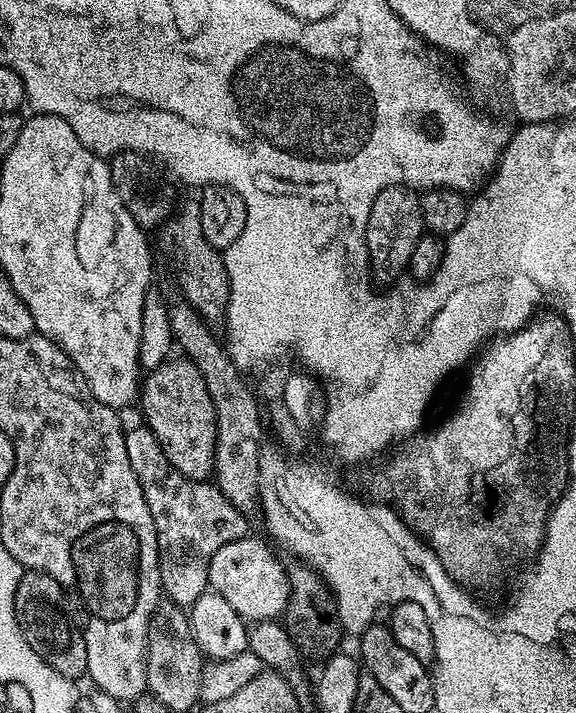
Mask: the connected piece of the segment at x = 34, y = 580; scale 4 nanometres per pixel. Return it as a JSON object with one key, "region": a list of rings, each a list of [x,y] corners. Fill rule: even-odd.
{"region":[[[26,570],[18,582],[18,588],[14,590],[14,610],[26,642],[46,663],[58,670],[58,674],[76,682],[79,676],[87,673],[84,633],[81,625],[68,617],[70,608],[66,603],[64,588],[54,582],[50,574]]]}

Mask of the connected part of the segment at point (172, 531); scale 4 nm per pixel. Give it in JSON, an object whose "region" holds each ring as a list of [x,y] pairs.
{"region":[[[129,427],[124,433],[124,441],[130,466],[142,486],[146,506],[150,506],[150,518],[154,518],[160,559],[160,586],[163,595],[171,603],[188,610],[194,602],[198,602],[198,598],[202,598],[204,592],[209,591],[208,575],[214,554],[218,554],[226,542],[249,535],[248,520],[244,517],[247,515],[235,508],[215,483],[178,474],[178,470],[166,462],[166,454],[162,454],[158,438],[154,438],[148,427],[139,427]]]}

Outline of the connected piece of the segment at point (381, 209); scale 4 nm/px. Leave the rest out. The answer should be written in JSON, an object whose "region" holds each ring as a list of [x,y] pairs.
{"region":[[[401,182],[386,186],[372,199],[370,218],[366,222],[366,246],[375,275],[377,272],[380,276],[399,277],[408,267],[410,253],[418,238],[425,235],[424,205],[421,197],[415,194],[417,195],[407,183]]]}

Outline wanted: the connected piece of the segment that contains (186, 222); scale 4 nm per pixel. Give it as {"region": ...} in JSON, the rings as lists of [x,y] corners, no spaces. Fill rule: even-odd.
{"region":[[[195,207],[184,208],[177,216],[169,215],[158,229],[160,252],[168,256],[172,276],[180,287],[183,303],[209,322],[219,321],[228,303],[228,275],[224,273],[223,255],[202,234],[202,224]]]}

